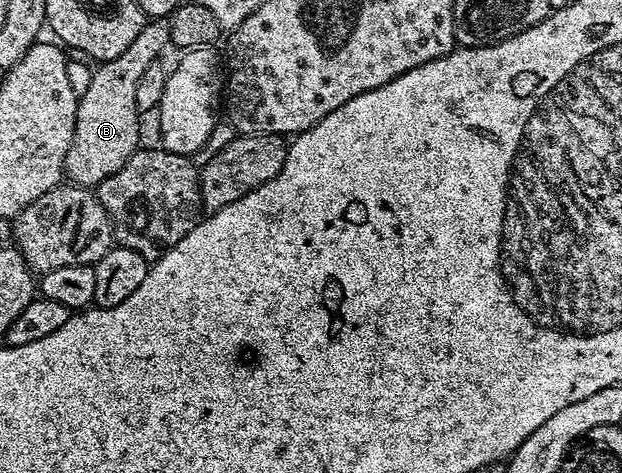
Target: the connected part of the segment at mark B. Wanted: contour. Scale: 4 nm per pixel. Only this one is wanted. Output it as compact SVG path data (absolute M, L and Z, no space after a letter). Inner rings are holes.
M150 19L125 51L120 51L116 59L101 62L94 69L88 91L84 91L84 95L78 99L72 147L68 147L66 156L64 173L73 184L96 187L108 179L108 175L116 175L116 171L128 163L131 155L138 152L138 136L142 133L142 125L138 122L140 110L136 107L136 87L144 71L156 64L161 58L158 56L169 45L169 20Z

